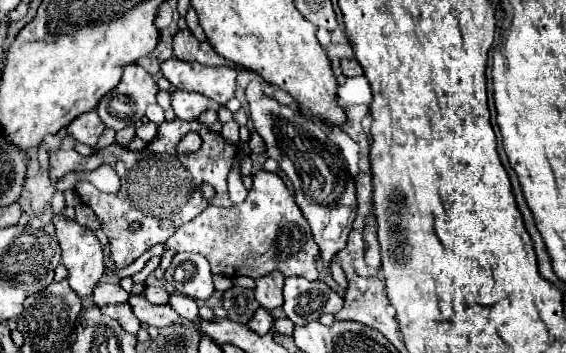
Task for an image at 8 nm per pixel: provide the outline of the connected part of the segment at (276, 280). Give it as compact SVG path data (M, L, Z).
M270 272L266 276L260 276L254 286L254 296L266 310L282 306L282 284L284 276L280 272Z

